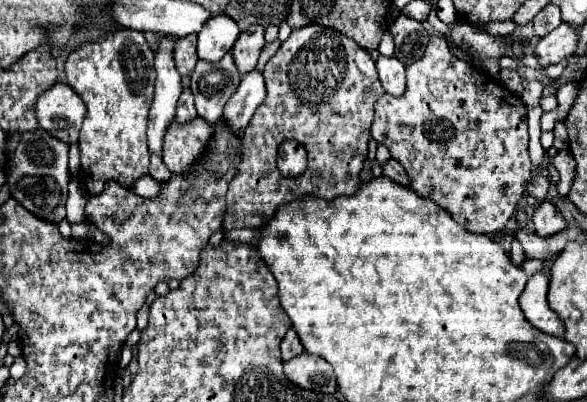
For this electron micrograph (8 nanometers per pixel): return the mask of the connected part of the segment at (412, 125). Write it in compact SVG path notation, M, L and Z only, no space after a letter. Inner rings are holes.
M434 35L430 37L428 45L426 45L426 51L422 55L422 59L406 65L406 91L404 95L400 97L392 97L392 95L382 95L380 101L376 103L374 107L374 123L372 123L372 137L386 145L390 149L390 155L392 159L396 159L408 173L410 177L410 187L422 195L424 199L432 199L436 201L440 207L448 209L448 213L454 217L454 221L458 225L462 225L466 231L470 233L482 233L482 235L492 235L500 229L506 229L510 225L510 219L516 211L516 207L522 203L524 199L524 193L526 193L526 187L532 179L532 169L530 169L530 157L528 157L528 119L526 119L526 107L522 103L522 99L518 95L514 95L512 91L508 91L500 81L496 81L494 77L490 77L488 73L482 73L480 69L476 69L474 65L470 65L468 61L462 61L458 59L446 39L442 35Z

